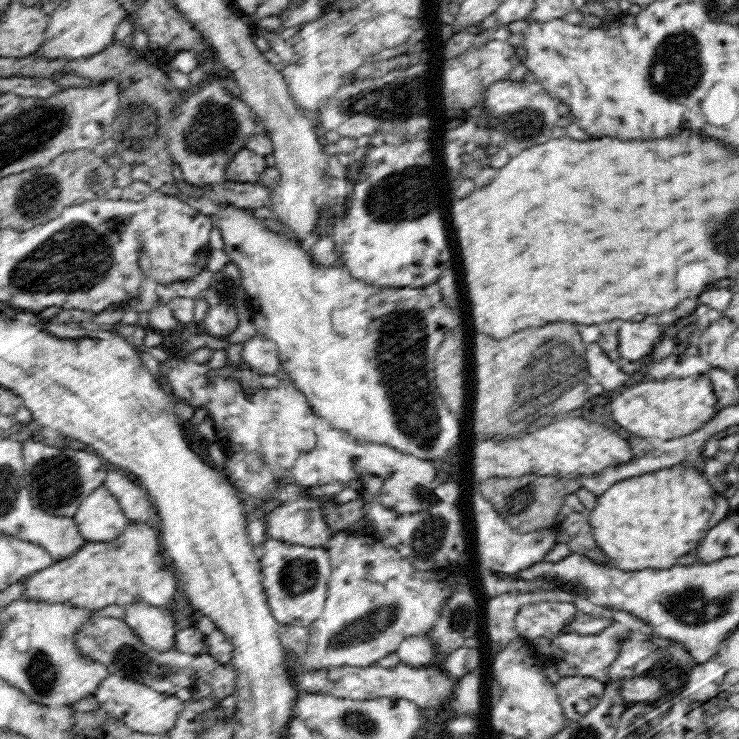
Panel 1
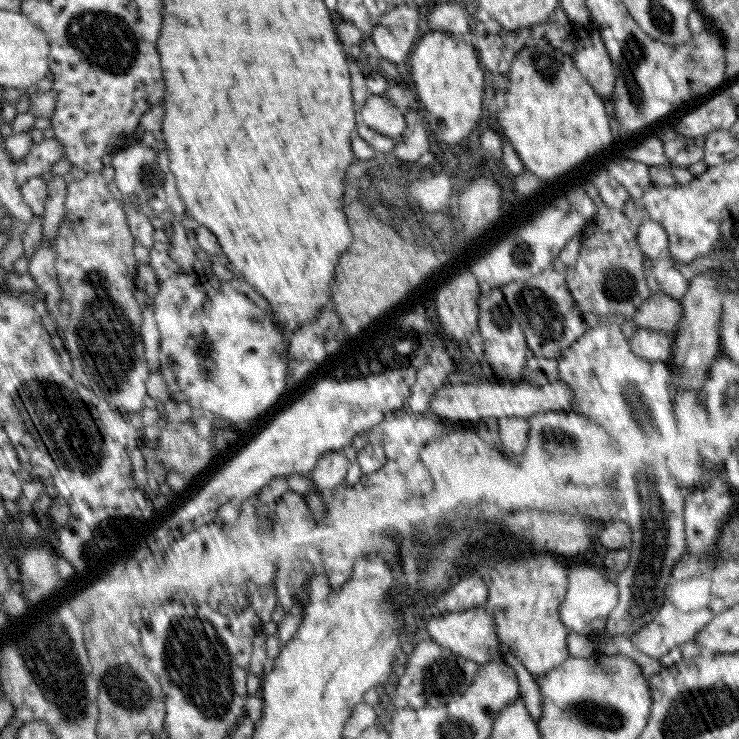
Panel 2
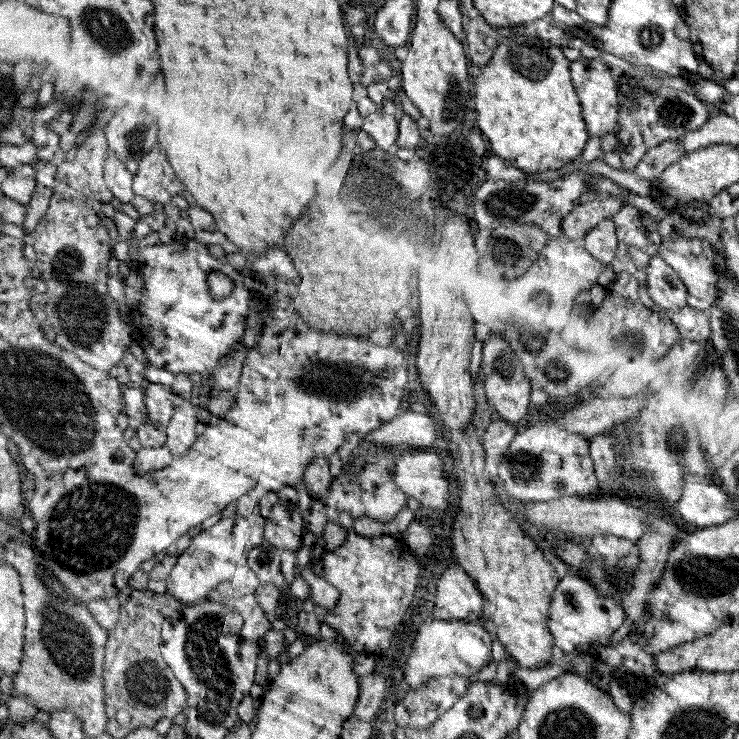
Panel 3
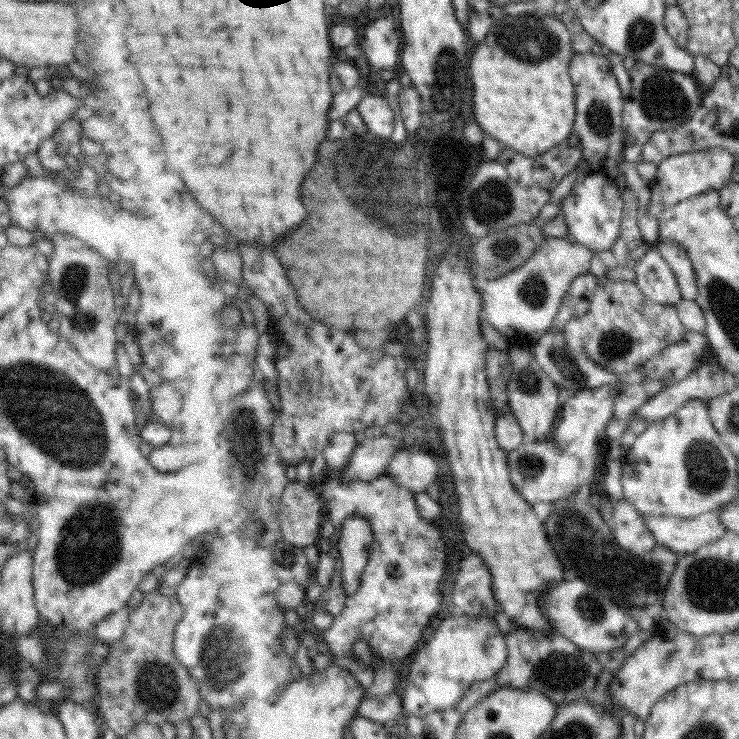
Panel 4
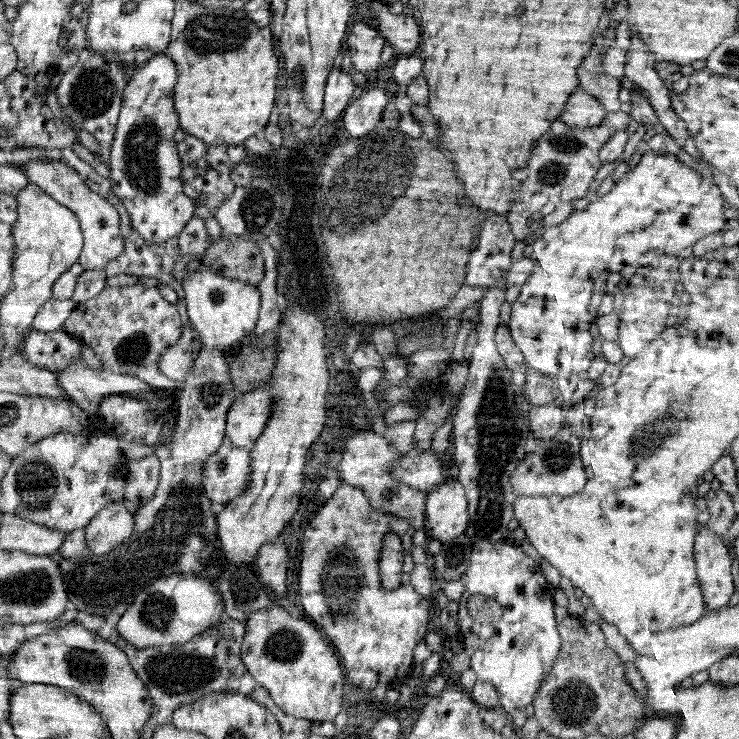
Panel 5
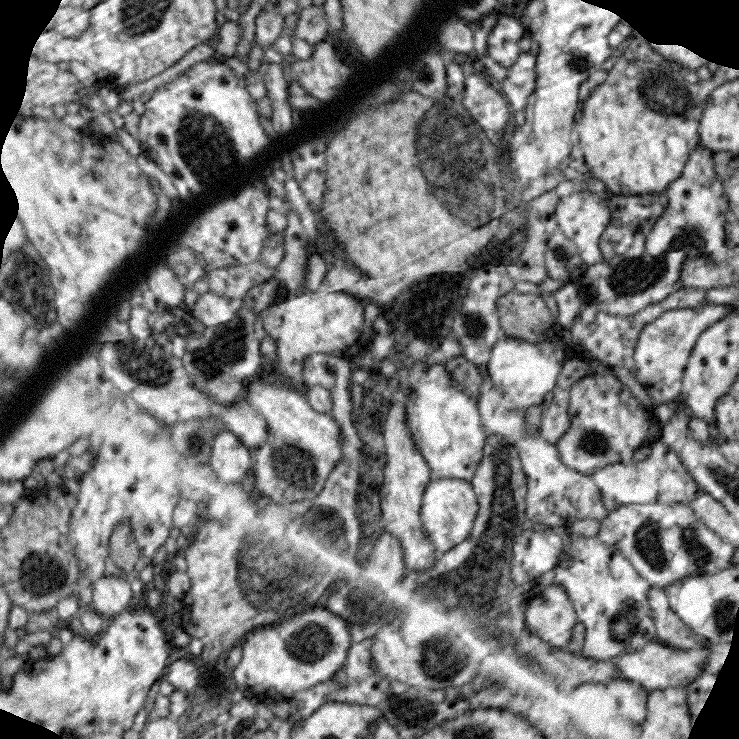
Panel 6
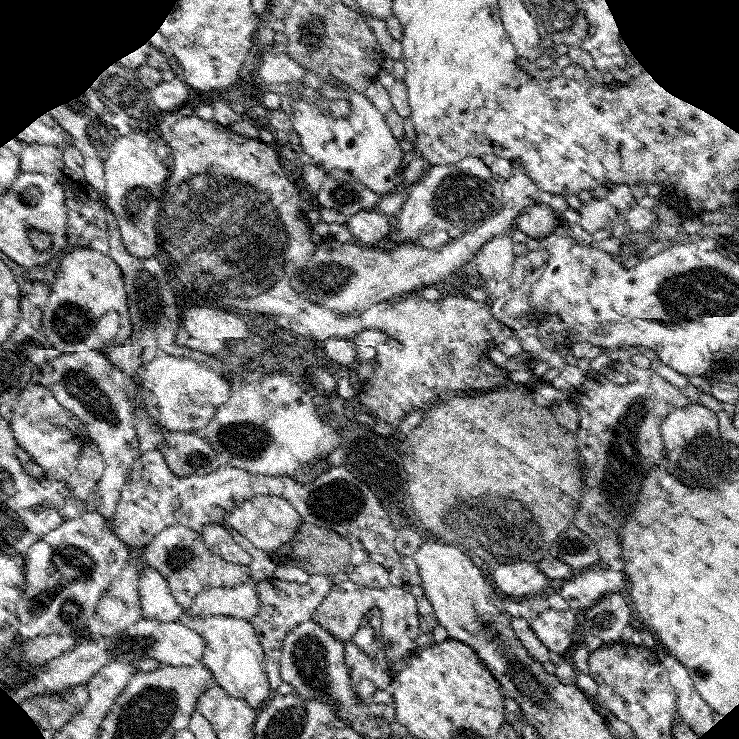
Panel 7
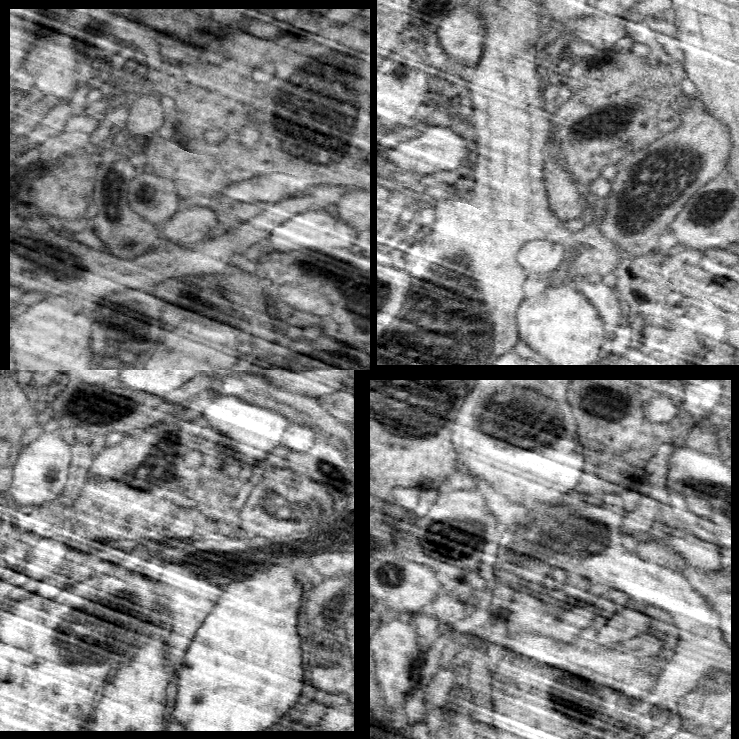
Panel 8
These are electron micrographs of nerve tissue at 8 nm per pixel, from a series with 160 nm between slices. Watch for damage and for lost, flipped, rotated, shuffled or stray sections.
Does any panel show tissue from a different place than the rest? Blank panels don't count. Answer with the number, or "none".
8

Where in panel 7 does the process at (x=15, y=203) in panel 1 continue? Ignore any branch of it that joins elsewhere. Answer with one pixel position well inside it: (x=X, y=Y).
(x=325, y=34)

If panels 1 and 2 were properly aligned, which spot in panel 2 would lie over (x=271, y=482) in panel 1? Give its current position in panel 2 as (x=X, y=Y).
(x=477, y=461)

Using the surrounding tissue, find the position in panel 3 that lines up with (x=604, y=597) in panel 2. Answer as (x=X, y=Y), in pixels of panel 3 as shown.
(x=602, y=612)

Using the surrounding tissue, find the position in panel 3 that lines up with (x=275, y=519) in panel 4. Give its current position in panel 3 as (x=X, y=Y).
(x=258, y=516)

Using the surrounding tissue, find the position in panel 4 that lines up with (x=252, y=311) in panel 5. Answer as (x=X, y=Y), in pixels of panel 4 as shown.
(x=493, y=310)

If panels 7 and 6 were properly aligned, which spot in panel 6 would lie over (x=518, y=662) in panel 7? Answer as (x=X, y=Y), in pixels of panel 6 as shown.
(x=562, y=71)

